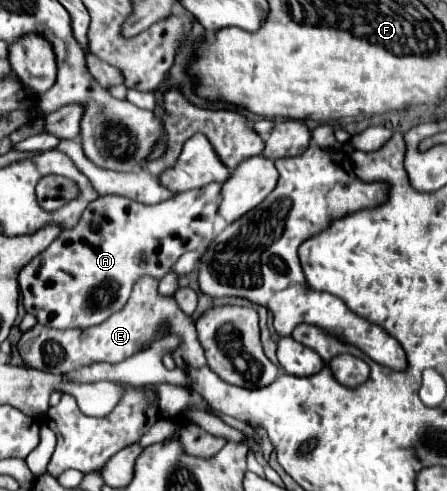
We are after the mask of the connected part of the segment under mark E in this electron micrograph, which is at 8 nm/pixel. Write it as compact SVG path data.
M142 277L140 281L136 281L128 303L116 315L110 315L104 323L96 327L56 331L54 327L42 327L40 323L36 323L32 329L22 333L18 341L18 353L28 367L48 371L48 373L70 373L98 361L118 363L122 359L136 355L140 347L152 335L156 335L162 321L168 321L168 329L172 335L176 333L182 337L182 345L176 351L172 351L176 365L186 371L204 367L206 359L204 359L202 345L196 341L196 327L192 319L180 311L174 297L158 295L158 281L152 277Z

